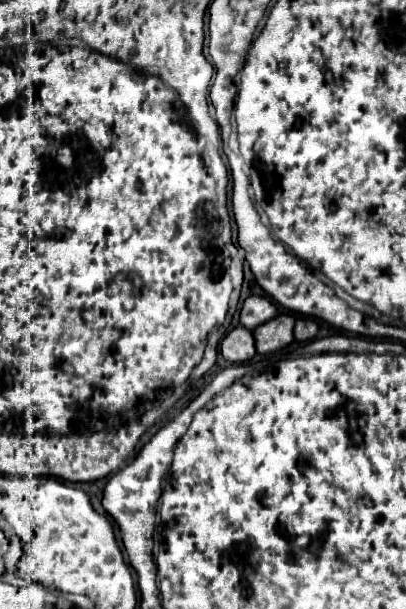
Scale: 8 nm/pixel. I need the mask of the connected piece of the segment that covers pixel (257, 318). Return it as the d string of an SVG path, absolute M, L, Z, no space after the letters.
M249 296L241 306L241 324L247 330L253 330L259 324L265 324L267 320L277 316L275 304L265 296Z

